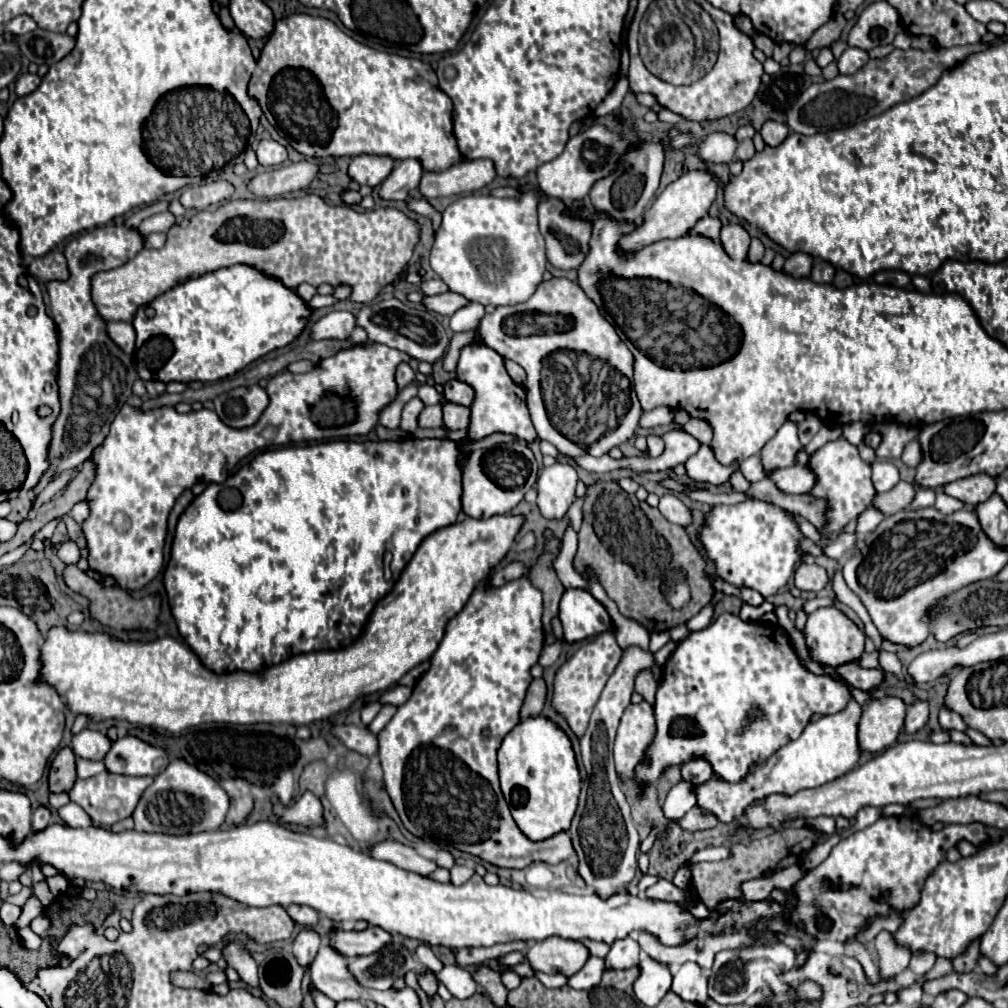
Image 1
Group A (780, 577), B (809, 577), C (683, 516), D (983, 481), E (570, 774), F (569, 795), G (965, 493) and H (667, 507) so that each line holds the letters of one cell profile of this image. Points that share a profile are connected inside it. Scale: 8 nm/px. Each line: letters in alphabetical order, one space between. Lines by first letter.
A
B
C H
D G
E F

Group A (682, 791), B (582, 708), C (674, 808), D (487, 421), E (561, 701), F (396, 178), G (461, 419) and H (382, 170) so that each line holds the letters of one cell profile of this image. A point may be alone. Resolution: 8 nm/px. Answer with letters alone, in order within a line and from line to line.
A C
B E
D
F
G
H

